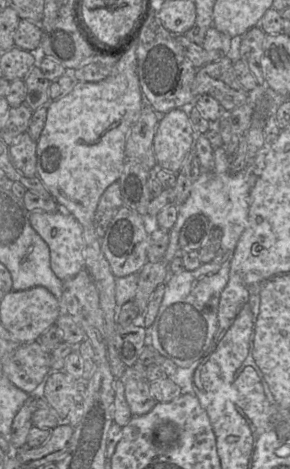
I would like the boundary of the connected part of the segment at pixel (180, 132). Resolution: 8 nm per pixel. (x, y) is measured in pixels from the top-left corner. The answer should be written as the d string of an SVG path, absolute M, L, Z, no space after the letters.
M173 109L163 114L154 137L157 166L178 173L196 139L197 135L183 109Z

